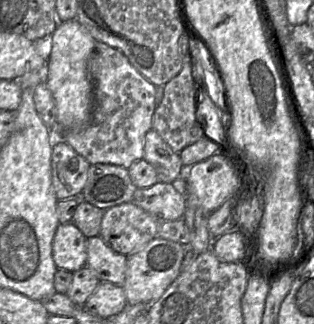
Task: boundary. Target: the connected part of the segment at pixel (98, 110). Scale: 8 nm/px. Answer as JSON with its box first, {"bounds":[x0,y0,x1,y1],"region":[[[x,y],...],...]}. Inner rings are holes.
{"bounds":[62,41,156,169],"region":[[[96,41],[88,60],[88,72],[94,84],[94,105],[90,123],[81,130],[65,131],[62,139],[90,164],[105,163],[128,169],[135,161],[143,159],[146,133],[152,129],[156,109],[156,86],[142,76],[118,49]]]}

